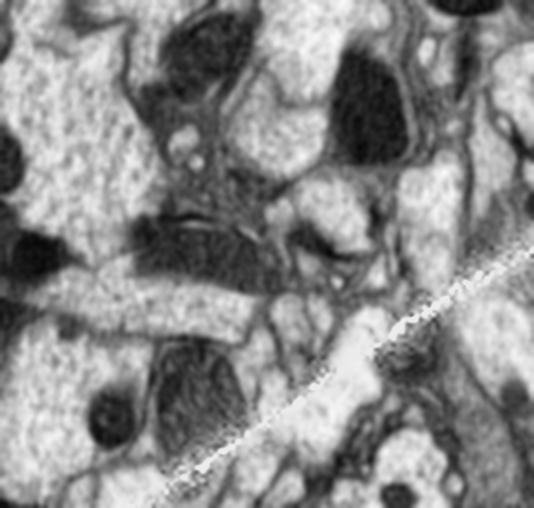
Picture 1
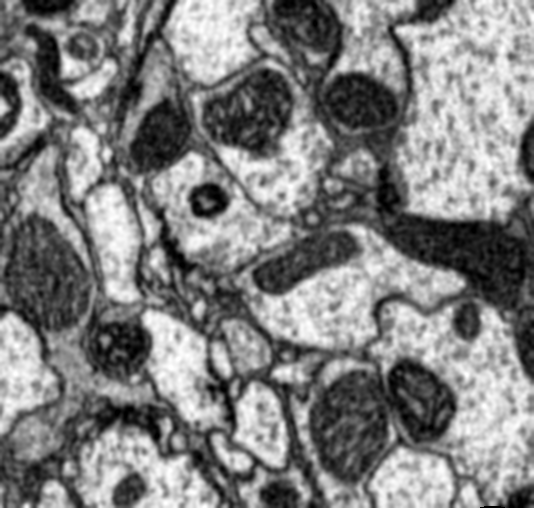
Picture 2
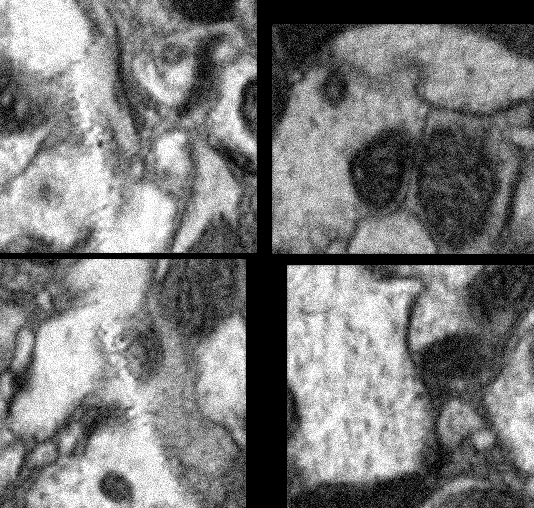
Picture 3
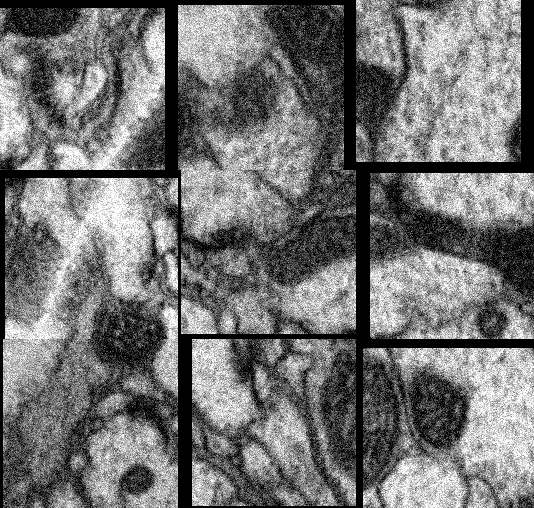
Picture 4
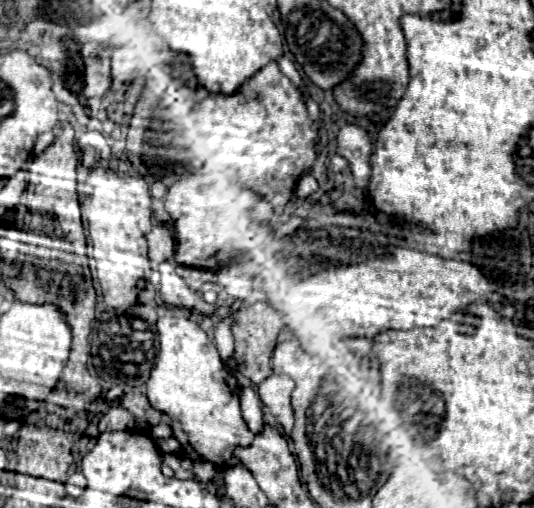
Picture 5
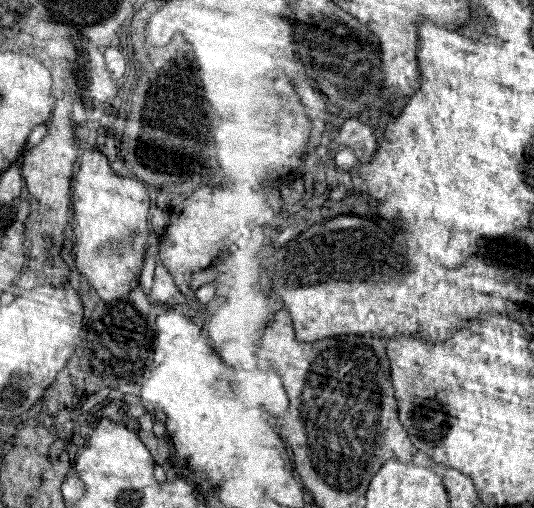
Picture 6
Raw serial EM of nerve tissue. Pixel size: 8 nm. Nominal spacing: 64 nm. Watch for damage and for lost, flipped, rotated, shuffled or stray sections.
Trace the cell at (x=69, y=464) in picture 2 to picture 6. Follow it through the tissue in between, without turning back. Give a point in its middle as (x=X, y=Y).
(x=74, y=489)

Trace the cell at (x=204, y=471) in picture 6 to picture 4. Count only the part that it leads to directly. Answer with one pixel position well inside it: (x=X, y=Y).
(x=202, y=362)

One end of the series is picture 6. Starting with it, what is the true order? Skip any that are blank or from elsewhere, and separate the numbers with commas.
6, 1, 5, 4, 3, 2

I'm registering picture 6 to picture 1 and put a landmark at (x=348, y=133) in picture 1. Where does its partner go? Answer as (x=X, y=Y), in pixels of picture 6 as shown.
(x=193, y=145)

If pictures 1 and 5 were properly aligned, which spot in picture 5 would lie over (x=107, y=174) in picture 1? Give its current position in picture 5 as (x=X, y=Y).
(x=428, y=171)

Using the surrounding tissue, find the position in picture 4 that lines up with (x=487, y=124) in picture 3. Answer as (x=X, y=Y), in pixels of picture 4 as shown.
(x=336, y=349)

